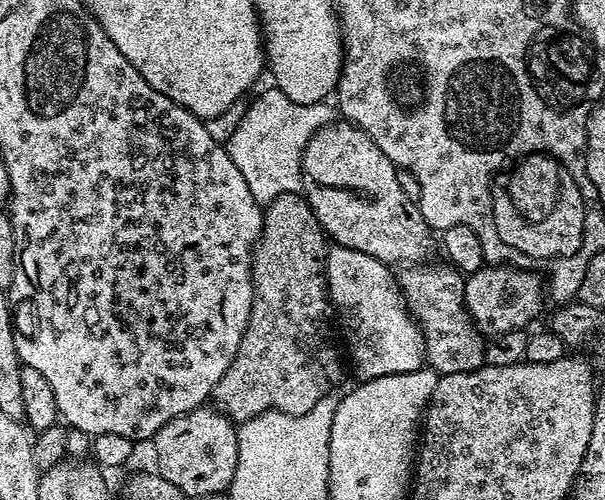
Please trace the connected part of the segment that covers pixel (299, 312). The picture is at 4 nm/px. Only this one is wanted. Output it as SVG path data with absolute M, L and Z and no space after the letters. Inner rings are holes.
M299 192L278 195L278 199L274 199L264 209L264 222L262 223L260 238L256 241L256 248L252 250L252 306L250 307L250 319L246 323L246 331L242 335L238 355L234 355L234 363L230 363L226 375L222 375L222 379L218 379L214 394L215 408L219 409L224 416L229 417L232 422L243 423L271 409L286 415L306 415L306 411L310 411L310 407L314 407L314 403L318 403L318 399L329 396L333 392L332 388L339 383L340 353L336 350L335 343L328 338L332 333L332 325L328 320L333 320L334 317L332 302L328 299L328 280L324 278L324 259L329 248L330 245L326 240L325 231L318 223L314 211L309 207L307 197Z

